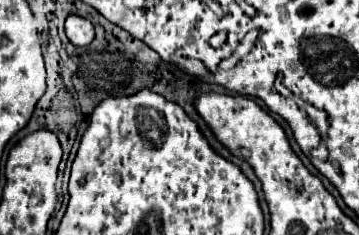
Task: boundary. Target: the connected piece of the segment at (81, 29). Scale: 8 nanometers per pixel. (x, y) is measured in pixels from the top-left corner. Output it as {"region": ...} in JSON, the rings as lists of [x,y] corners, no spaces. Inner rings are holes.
{"region":[[[68,16],[66,36],[74,46],[88,46],[94,40],[94,26],[80,16]]]}

